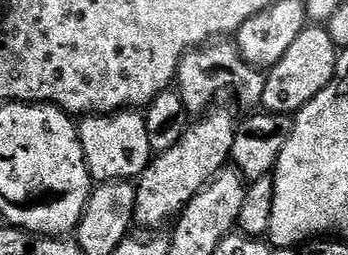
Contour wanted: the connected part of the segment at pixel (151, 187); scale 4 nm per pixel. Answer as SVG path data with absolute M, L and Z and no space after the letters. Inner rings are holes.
M211 108L205 114L195 117L186 130L172 144L172 148L155 153L148 168L136 179L136 208L134 221L139 227L157 230L177 219L182 210L204 188L207 182L230 162L232 140L236 129L236 118L226 110Z

